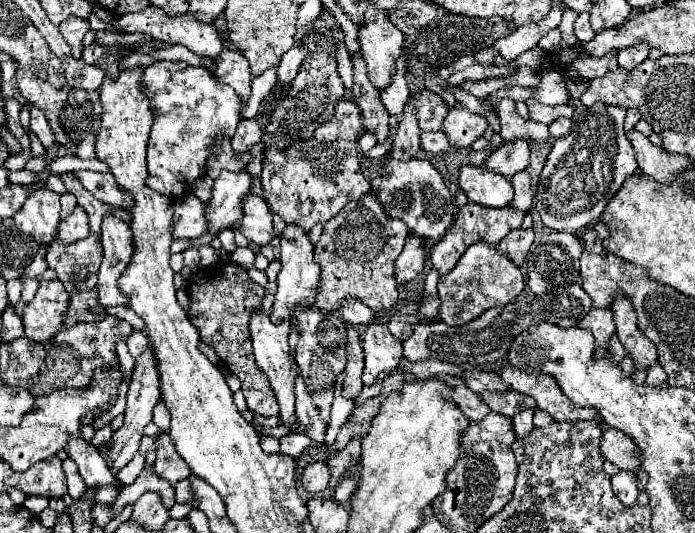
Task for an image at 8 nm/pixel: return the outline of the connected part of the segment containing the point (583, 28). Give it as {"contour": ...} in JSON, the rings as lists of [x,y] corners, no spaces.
{"contour":[[[587,12],[577,16],[577,20],[575,20],[575,36],[577,36],[577,40],[581,44],[591,42],[591,38],[595,36],[595,32],[591,30],[591,22],[589,22],[589,14]]]}

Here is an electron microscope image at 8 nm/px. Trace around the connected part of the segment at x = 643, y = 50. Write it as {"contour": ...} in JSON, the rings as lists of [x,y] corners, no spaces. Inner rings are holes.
{"contour":[[[637,44],[637,46],[631,46],[631,48],[625,48],[625,50],[619,50],[617,54],[617,62],[621,68],[625,70],[633,70],[635,66],[639,66],[649,54],[649,46],[647,44]]]}

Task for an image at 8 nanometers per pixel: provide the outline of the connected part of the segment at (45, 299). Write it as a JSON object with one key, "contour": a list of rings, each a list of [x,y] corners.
{"contour":[[[41,280],[35,298],[23,310],[25,336],[33,342],[47,342],[63,326],[63,316],[69,306],[69,294],[55,280]]]}

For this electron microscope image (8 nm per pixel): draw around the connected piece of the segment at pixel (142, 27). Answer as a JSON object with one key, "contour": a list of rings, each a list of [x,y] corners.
{"contour":[[[149,6],[149,8],[141,10],[141,12],[133,12],[133,14],[125,14],[121,18],[115,18],[113,24],[119,26],[123,32],[145,32],[145,34],[153,36],[155,40],[161,40],[161,42],[167,42],[167,44],[183,44],[191,52],[195,52],[199,56],[205,56],[205,58],[211,58],[211,60],[215,60],[223,50],[223,44],[219,40],[219,34],[217,34],[215,26],[195,20],[195,18],[191,18],[191,14],[169,16],[161,8]]]}

